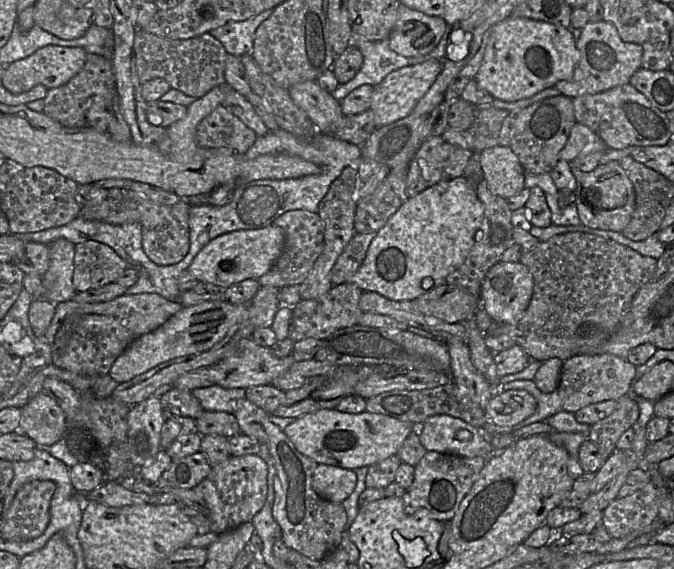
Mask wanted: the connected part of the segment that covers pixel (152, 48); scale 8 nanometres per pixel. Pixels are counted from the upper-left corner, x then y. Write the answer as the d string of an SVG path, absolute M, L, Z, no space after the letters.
M137 29L133 49L140 83L163 78L171 88L188 96L200 98L212 88L226 84L225 63L227 51L209 32L189 39L168 39Z

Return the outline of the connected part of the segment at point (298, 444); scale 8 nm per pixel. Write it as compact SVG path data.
M321 409L296 418L284 433L300 453L317 464L356 470L396 455L408 435L417 430L416 426L419 425L384 414L367 411L350 414L336 409Z

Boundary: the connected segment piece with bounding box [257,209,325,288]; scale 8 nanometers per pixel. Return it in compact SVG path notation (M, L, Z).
M291 210L280 215L273 221L273 225L282 228L285 232L284 248L268 272L257 279L260 286L300 285L307 277L314 262L319 257L324 246L324 223L318 213L307 210Z

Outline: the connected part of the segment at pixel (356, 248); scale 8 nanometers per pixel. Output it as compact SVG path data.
M356 233L351 238L330 272L333 285L346 283L358 271L376 233Z

